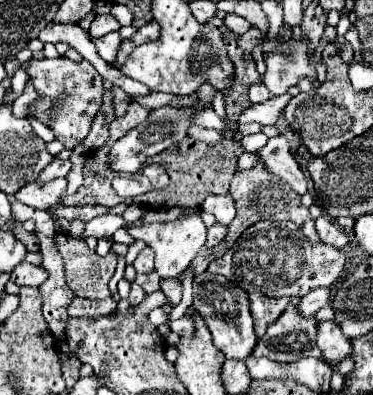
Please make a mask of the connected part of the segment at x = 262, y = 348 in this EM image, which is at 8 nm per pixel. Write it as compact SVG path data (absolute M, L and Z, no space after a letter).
M291 299L285 313L275 323L269 325L267 333L259 339L259 343L257 343L255 351L253 351L253 357L267 357L267 359L273 359L273 361L299 361L303 357L315 357L315 359L323 361L323 353L319 351L319 347L315 343L319 321L315 317L303 319L297 313L295 303L297 303L297 299Z

